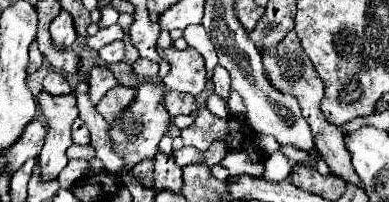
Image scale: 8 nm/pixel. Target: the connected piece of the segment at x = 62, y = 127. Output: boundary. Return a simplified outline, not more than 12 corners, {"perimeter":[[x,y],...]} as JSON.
{"perimeter":[[72,93],[38,95],[48,125],[38,155],[40,179],[52,181],[68,163],[70,125],[78,117]]}

